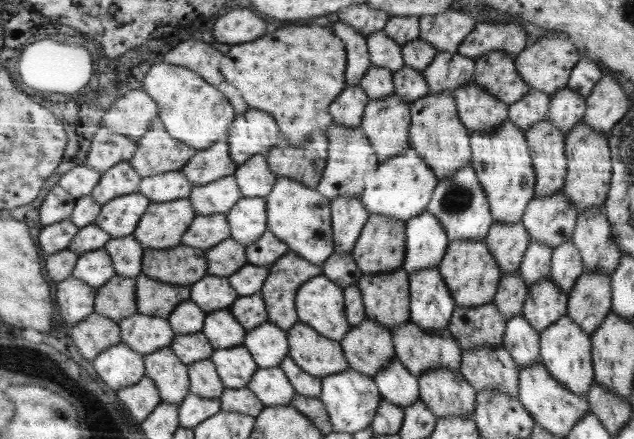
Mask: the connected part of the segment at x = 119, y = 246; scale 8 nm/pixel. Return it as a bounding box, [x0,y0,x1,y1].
[105,235,144,279]

